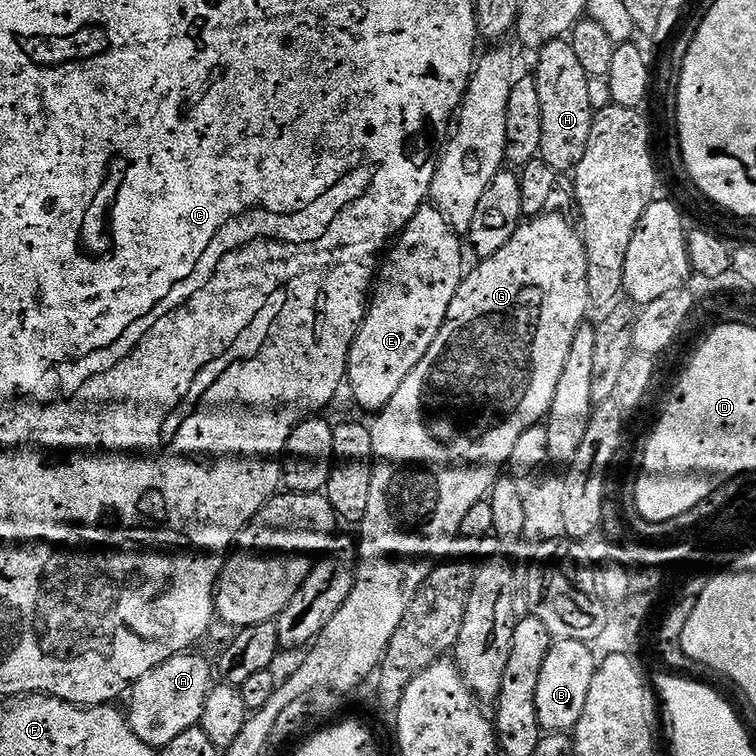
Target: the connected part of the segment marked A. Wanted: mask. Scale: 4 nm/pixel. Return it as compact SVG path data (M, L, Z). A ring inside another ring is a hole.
M196 652L180 653L155 667L132 685L127 718L133 732L155 750L165 748L177 736L197 727L202 720L207 698L214 687L213 665Z

